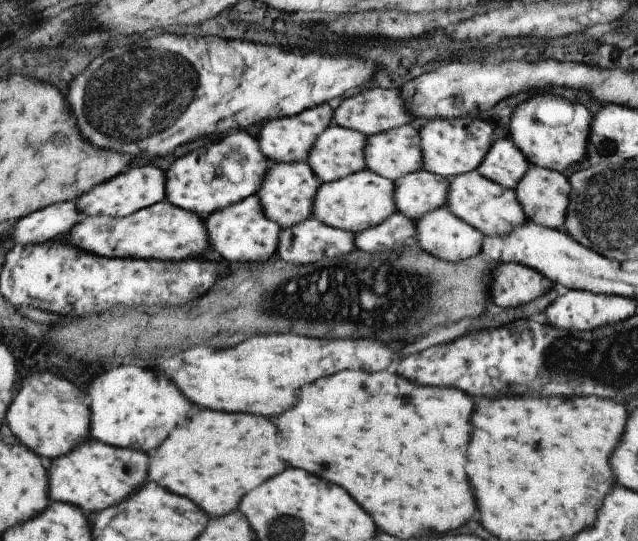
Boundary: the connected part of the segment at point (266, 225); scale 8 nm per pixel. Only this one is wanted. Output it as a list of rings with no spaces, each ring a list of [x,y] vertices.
[[[257,194],[242,199],[218,212],[213,212],[208,215],[204,224],[208,229],[210,245],[215,251],[218,251],[227,261],[245,263],[246,265],[271,259],[276,254],[278,239],[283,229],[265,215]]]

